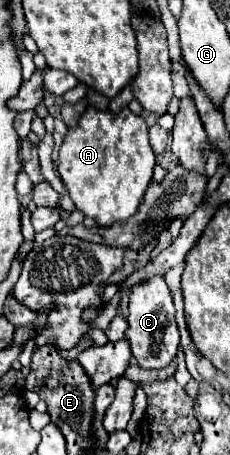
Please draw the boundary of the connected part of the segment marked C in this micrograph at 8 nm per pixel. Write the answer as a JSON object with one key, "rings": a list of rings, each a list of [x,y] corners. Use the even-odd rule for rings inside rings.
{"rings":[[[154,276],[132,288],[126,320],[128,320],[126,340],[130,342],[130,350],[132,350],[132,356],[136,358],[138,366],[164,368],[174,360],[178,342],[180,342],[180,334],[178,334],[178,326],[174,320],[172,294],[162,276]]]}

